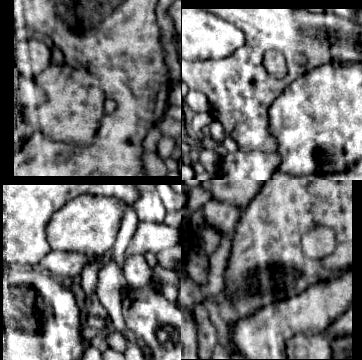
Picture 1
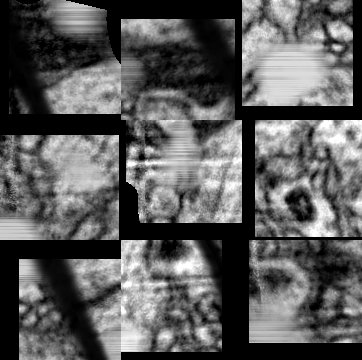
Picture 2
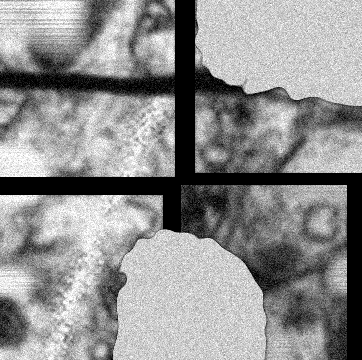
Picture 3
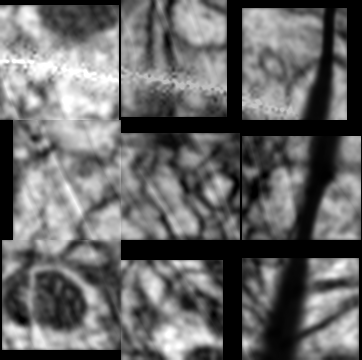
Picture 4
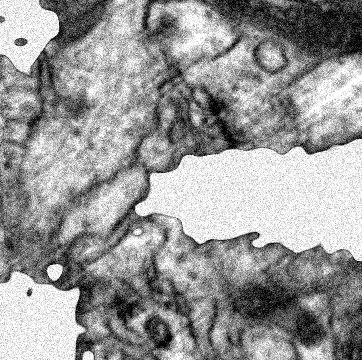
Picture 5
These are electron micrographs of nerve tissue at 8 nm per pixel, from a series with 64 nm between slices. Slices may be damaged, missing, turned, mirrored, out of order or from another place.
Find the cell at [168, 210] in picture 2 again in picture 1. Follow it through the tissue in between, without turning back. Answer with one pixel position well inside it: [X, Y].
[28, 94]

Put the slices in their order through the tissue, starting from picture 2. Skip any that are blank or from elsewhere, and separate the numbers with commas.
2, 5, 3, 1, 4

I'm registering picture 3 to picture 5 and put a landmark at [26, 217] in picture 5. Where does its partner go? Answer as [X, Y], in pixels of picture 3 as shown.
[5, 212]

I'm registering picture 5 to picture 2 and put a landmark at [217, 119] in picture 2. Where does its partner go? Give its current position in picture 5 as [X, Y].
[319, 356]

